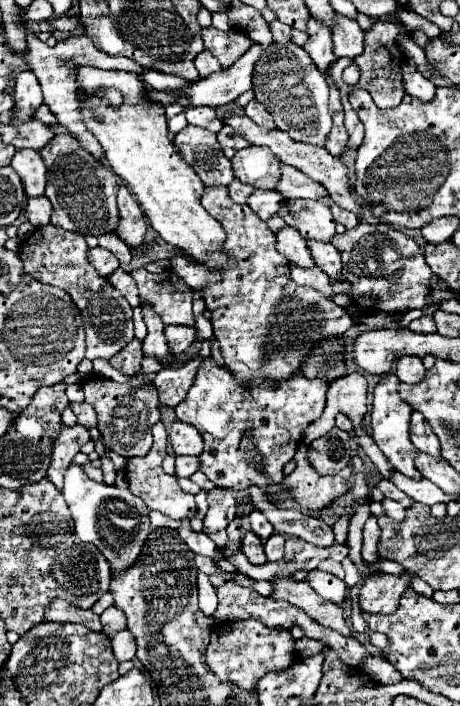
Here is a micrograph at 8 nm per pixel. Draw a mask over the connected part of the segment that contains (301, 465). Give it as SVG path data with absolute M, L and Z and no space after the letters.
M298 445L298 453L294 455L294 461L296 461L296 469L288 475L288 477L284 477L284 481L282 481L282 485L286 487L286 489L292 489L292 497L304 507L304 509L314 509L314 511L318 511L318 509L322 509L322 507L326 507L326 505L330 505L332 501L334 501L334 497L338 497L338 495L342 495L342 493L346 493L348 489L350 489L350 467L346 467L346 469L342 469L340 473L336 473L334 477L330 477L330 475L318 475L312 467L310 467L310 461L306 461L306 445Z

